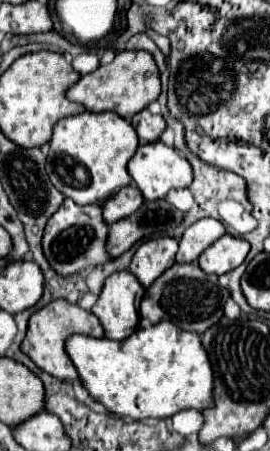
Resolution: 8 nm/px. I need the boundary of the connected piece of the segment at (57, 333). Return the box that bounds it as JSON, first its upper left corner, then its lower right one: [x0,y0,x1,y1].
[21,300,105,382]

